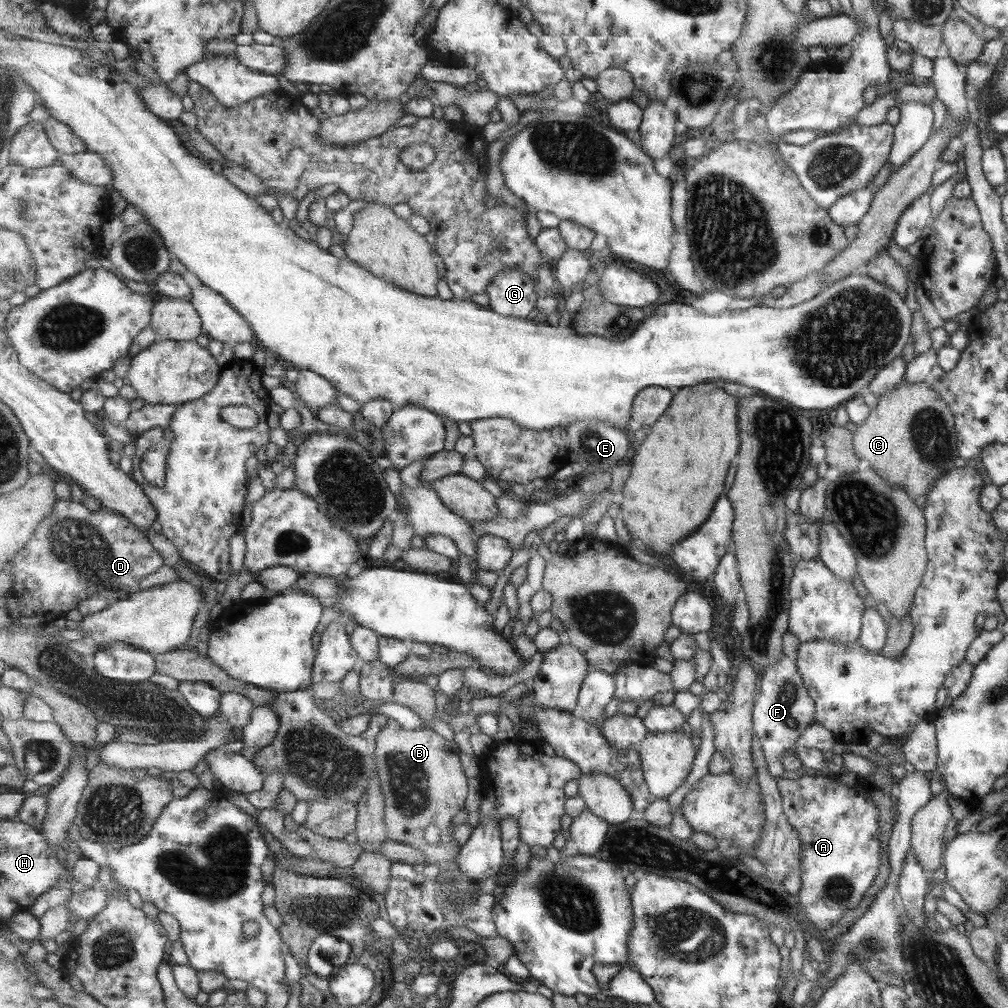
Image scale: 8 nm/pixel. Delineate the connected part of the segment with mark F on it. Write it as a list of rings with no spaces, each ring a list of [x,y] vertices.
[[[783,653],[779,662],[763,673],[758,695],[754,706],[754,735],[759,738],[771,776],[777,780],[784,771],[780,763],[783,752],[796,744],[809,724],[815,724],[814,701],[806,693],[796,664]]]

